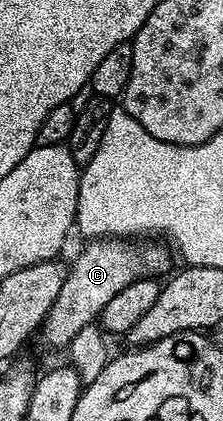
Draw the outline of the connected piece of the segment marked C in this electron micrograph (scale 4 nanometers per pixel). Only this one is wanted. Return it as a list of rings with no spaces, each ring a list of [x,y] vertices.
[[[94,239],[78,253],[74,262],[69,262],[64,287],[56,295],[56,303],[42,320],[37,340],[42,340],[50,349],[65,350],[84,331],[84,327],[95,324],[102,317],[102,309],[116,293],[142,278],[153,278],[170,265],[170,257],[158,245],[142,245],[134,239]]]

